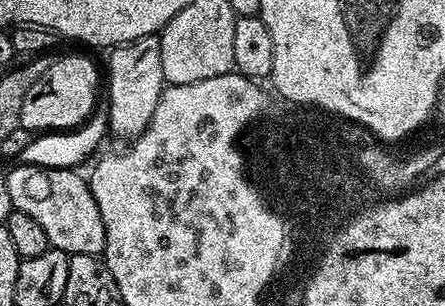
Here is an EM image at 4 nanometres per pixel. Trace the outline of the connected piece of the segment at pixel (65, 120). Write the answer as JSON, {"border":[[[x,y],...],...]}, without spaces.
{"border":[[[66,54],[63,58],[54,58],[51,61],[48,72],[28,88],[24,96],[24,105],[20,108],[20,127],[23,131],[31,132],[55,132],[71,131],[75,127],[81,126],[96,109],[98,98],[98,66],[90,58],[85,58],[82,54]]]}

